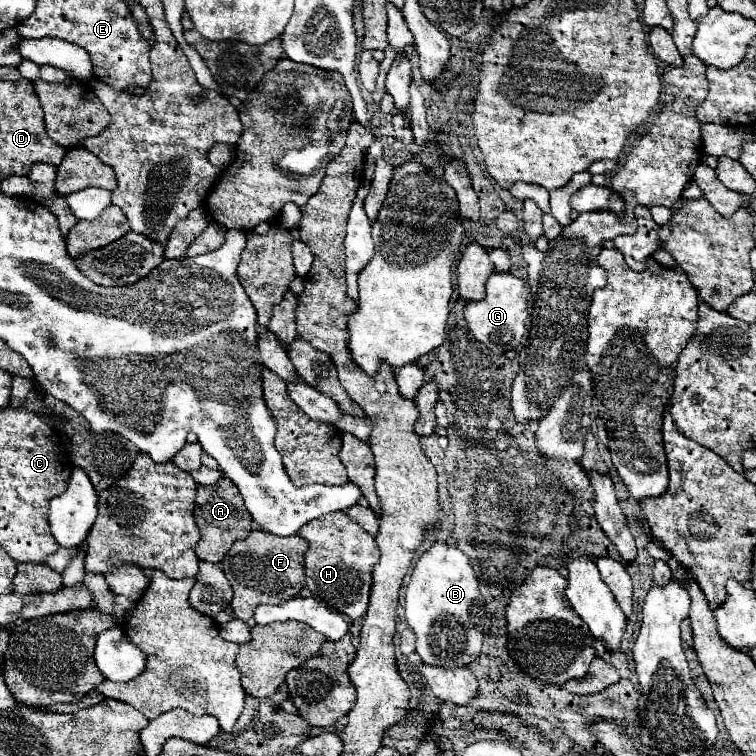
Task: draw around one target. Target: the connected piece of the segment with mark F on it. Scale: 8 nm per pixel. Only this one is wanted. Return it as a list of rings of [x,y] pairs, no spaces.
[[[251,531],[247,539],[235,541],[219,567],[225,571],[235,595],[231,601],[233,615],[241,621],[253,617],[257,605],[281,605],[299,595],[305,587],[303,559],[309,545],[301,535],[277,537],[267,531]]]

